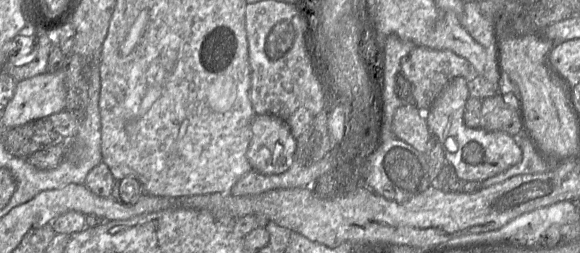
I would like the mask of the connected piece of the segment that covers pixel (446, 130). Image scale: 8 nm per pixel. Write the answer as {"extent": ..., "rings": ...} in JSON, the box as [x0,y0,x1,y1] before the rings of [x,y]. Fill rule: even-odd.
{"extent":[424,77,522,181],"rings":[[[456,77],[443,89],[432,108],[424,113],[431,135],[440,142],[447,163],[454,168],[457,176],[464,181],[484,181],[519,163],[522,150],[511,135],[466,126],[463,115],[468,98],[467,79]]]}

